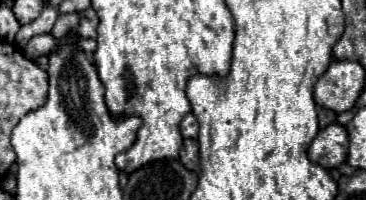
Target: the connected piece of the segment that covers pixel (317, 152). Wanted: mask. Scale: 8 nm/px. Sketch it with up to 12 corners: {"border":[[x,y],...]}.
{"border":[[340,124],[322,128],[308,158],[324,168],[346,160],[348,132]]}

